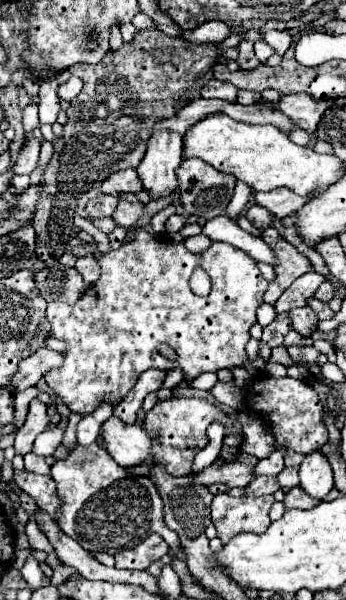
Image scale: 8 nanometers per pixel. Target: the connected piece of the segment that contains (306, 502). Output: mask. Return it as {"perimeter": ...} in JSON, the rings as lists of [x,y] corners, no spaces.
{"perimeter":[[[295,486],[293,490],[289,490],[289,494],[285,496],[285,508],[289,510],[289,508],[313,508],[313,506],[317,506],[321,500],[315,500],[315,498],[311,498],[307,492],[303,492],[303,490],[299,490],[299,486]]]}

